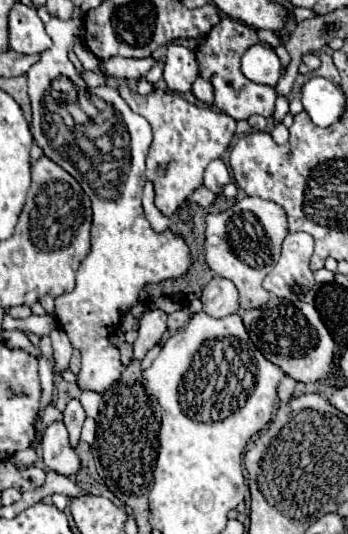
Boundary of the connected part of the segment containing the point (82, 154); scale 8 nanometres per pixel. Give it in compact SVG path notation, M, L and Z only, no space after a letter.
M52 17L46 23L46 33L54 41L54 45L52 49L44 51L38 63L34 63L26 73L28 93L34 111L30 131L34 135L34 141L42 147L44 155L64 167L72 177L76 177L84 193L90 197L94 213L90 227L90 251L76 271L76 287L72 293L62 293L56 297L54 315L60 329L68 335L72 347L82 353L78 383L84 389L102 393L120 379L124 369L124 365L120 363L120 351L110 343L110 331L114 325L120 325L120 313L130 311L134 305L138 305L138 293L144 285L184 277L192 267L192 255L190 245L178 233L170 229L156 233L142 209L146 153L152 143L150 123L142 115L134 113L114 87L88 87L80 73L74 69L68 59L68 51L74 47L74 43L80 41L80 35L84 33L84 25L80 19L62 21L58 17Z

